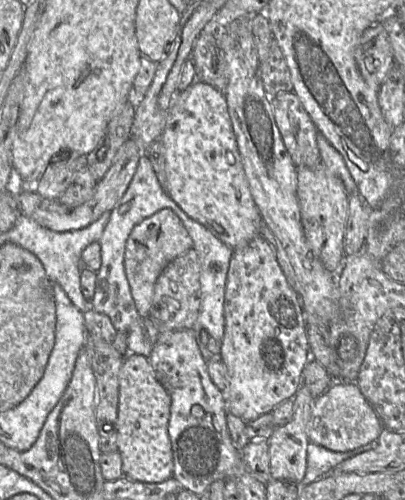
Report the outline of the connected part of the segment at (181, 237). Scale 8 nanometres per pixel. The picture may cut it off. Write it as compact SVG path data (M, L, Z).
M162 209L134 226L126 241L124 269L137 312L148 317L154 286L163 269L175 258L193 248L193 242L180 218L171 209Z

